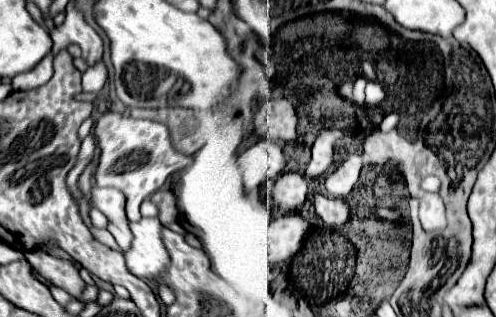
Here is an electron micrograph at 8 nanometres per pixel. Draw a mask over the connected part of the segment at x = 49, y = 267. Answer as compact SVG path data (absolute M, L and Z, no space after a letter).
M31 251L31 253L25 253L25 257L43 277L53 279L55 285L59 285L73 297L79 297L81 291L85 289L85 283L79 277L79 271L69 261L51 257L49 253L43 253L43 251Z

